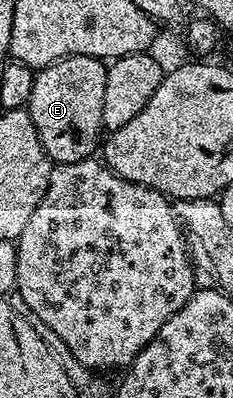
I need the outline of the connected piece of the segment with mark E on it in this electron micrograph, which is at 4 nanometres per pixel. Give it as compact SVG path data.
M67 55L35 72L34 89L26 110L53 164L82 161L95 152L92 151L95 147L97 150L104 125L102 97L106 93L107 72L101 60L85 55Z

